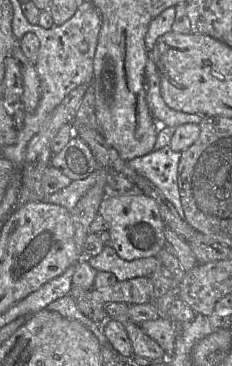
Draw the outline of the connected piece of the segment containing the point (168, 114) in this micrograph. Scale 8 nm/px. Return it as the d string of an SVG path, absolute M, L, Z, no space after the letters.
M150 57L145 69L147 102L155 120L161 126L177 127L186 123L199 124L201 122L203 116L199 114L184 113L168 107L162 97L160 77L156 65Z

